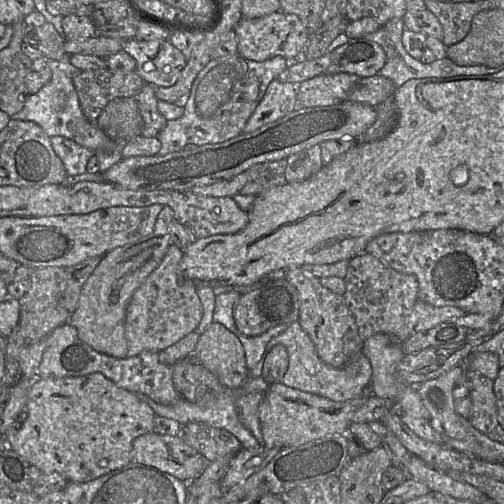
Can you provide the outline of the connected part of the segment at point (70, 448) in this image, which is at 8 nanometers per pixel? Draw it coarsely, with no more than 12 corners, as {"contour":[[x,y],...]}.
{"contour":[[101,373],[33,379],[7,448],[68,482],[132,462],[153,409]]}

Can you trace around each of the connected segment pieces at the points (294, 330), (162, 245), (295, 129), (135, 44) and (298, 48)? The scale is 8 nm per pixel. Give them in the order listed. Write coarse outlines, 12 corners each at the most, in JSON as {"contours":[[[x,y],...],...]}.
{"contours":[[[298,320],[267,343],[285,346],[284,385],[336,402],[365,394],[372,366],[359,354],[342,367],[326,364]],[[151,235],[102,256],[68,323],[97,352],[127,357],[126,309],[171,244]],[[301,108],[225,142],[123,158],[105,182],[189,191],[328,140],[358,138],[376,108]],[[169,40],[125,41],[145,84],[171,87],[187,60]],[[281,10],[242,18],[238,55],[255,62],[302,57],[310,35]]]}

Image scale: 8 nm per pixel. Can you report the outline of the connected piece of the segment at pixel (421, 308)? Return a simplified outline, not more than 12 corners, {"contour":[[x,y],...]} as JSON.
{"contour":[[418,300],[407,318],[411,336],[467,313]]}

